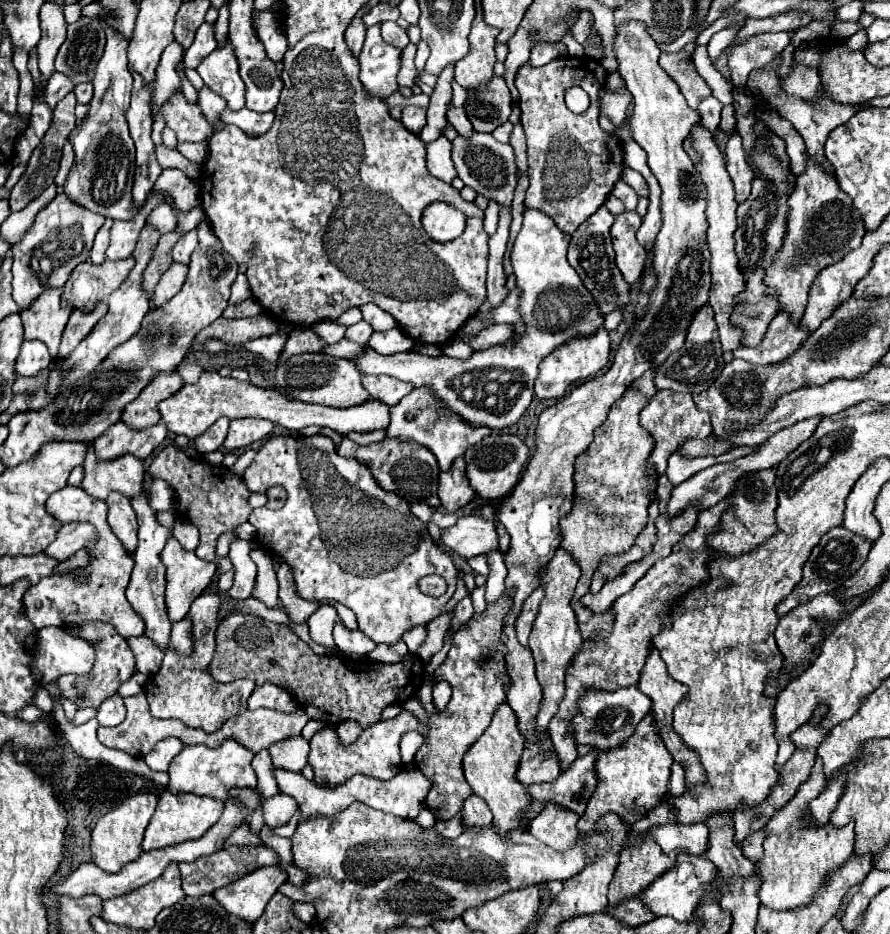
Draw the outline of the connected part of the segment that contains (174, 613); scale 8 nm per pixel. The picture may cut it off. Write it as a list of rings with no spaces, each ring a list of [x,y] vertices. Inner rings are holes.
[[[174,536],[168,538],[164,550],[160,552],[160,560],[166,566],[166,608],[168,608],[168,618],[170,618],[170,622],[178,622],[186,616],[192,600],[198,598],[202,594],[202,590],[212,582],[218,566],[214,562],[204,562],[194,552],[186,552]]]

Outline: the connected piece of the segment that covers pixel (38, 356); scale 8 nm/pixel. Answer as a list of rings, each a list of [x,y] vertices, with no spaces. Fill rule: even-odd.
[[[24,340],[20,348],[20,356],[16,360],[16,372],[22,376],[34,376],[40,370],[52,364],[52,356],[44,342],[38,340]]]

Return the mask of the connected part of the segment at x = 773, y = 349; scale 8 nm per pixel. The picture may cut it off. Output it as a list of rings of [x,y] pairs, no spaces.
[[[782,310],[770,322],[768,334],[764,336],[758,348],[738,348],[734,356],[754,364],[782,362],[800,348],[800,342],[804,342],[804,338],[808,338],[808,330],[802,324],[794,324],[792,316],[788,316],[788,312]]]

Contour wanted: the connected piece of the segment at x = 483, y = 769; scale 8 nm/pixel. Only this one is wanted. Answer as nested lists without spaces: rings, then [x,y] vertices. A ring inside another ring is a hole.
[[[508,704],[500,706],[496,710],[492,724],[486,728],[486,732],[476,740],[470,750],[464,756],[464,776],[468,784],[472,786],[472,792],[488,804],[488,808],[494,814],[494,828],[500,834],[500,838],[508,840],[512,830],[526,832],[528,822],[520,816],[520,812],[526,812],[532,796],[528,794],[528,786],[516,780],[516,770],[520,766],[520,756],[524,750],[524,736],[520,736],[516,714],[512,714],[512,708]]]

